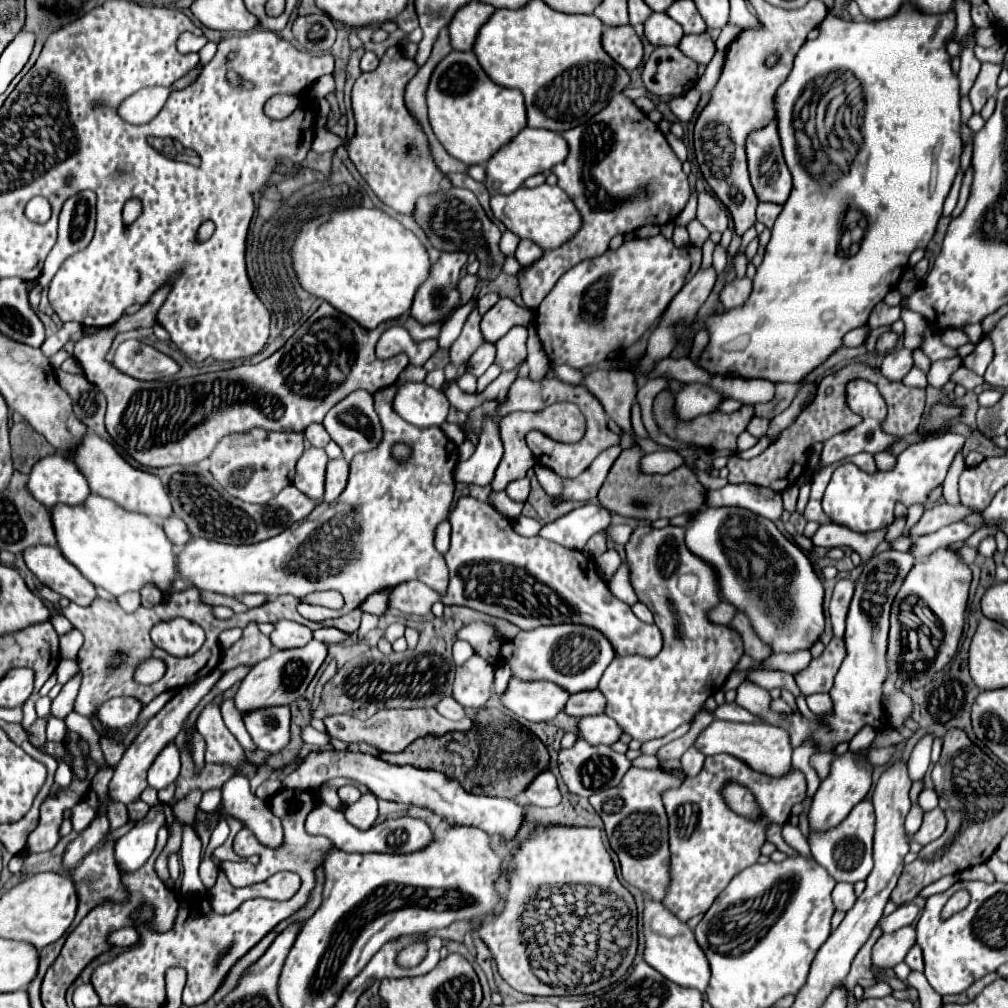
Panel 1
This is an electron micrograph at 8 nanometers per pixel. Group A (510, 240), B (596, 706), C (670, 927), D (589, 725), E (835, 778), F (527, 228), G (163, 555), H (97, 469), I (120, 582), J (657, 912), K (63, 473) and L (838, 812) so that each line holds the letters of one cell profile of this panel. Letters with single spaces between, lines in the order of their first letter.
A
B
C J
D
E L
F
G I
H
K

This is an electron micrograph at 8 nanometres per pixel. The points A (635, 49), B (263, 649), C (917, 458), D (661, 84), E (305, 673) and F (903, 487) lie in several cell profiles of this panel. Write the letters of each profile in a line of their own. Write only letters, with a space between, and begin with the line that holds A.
A
B
C F
D
E

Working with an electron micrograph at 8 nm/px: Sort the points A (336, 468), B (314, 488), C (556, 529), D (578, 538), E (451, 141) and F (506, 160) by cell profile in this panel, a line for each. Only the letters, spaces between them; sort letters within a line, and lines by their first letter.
A
B
C D
E
F

